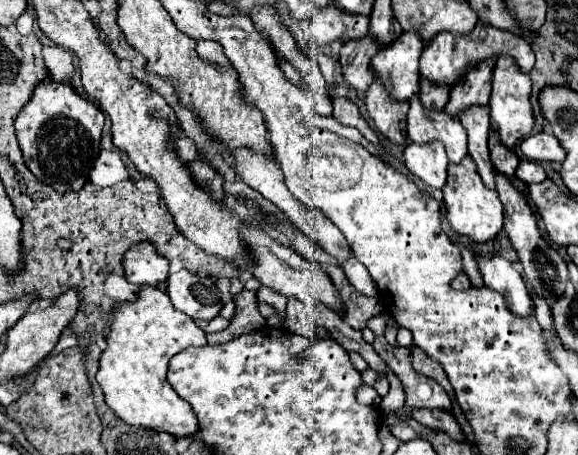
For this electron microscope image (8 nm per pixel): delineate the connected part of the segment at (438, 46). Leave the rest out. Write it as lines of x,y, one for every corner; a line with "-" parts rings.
477,21
475,29
471,33
465,35
455,35
449,31
441,31
435,35
427,47
421,53
421,75
427,77
429,81
437,81
437,83
449,83
455,85
455,81
469,71
469,65
477,65
479,61
499,55
499,53
511,53
515,57
515,61
519,63
521,71
529,73
535,65
535,53
531,49
531,45
525,39
519,39
517,35
511,35
509,31
501,31
489,23

